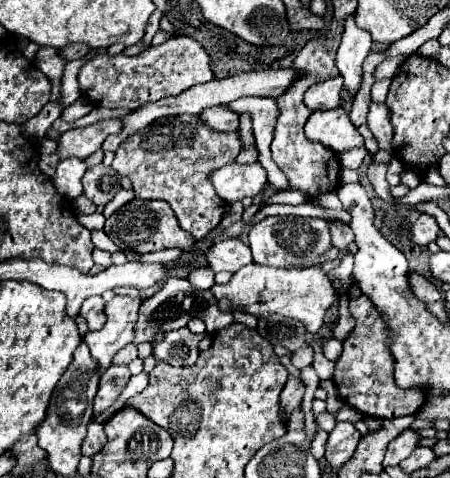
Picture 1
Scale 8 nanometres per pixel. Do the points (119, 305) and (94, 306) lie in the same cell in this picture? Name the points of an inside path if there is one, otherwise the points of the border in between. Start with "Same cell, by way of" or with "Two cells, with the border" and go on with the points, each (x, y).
Two cells, with the border (88, 331), (100, 331), (105, 326), (105, 323), (107, 322), (105, 313), (106, 303)

